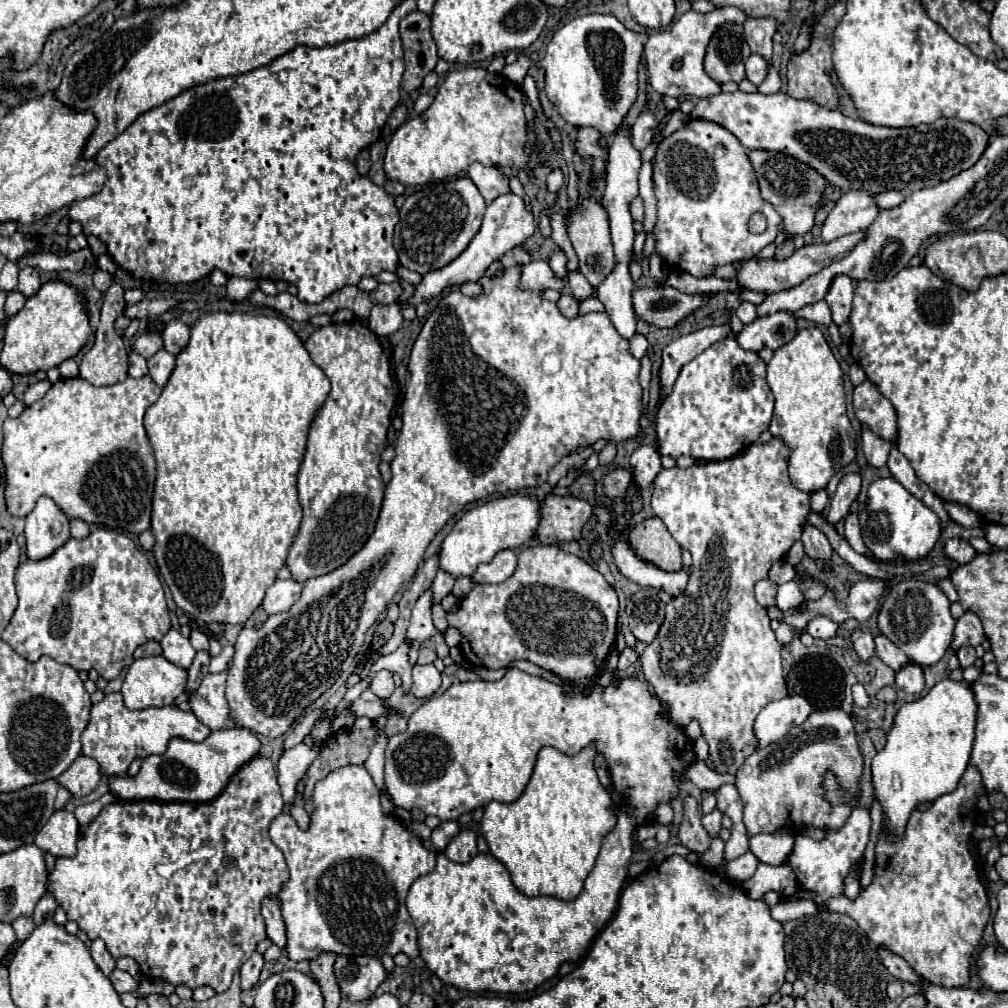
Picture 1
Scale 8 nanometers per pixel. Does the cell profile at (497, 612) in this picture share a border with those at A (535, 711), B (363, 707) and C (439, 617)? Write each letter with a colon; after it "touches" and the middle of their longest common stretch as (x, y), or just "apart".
A: touches (577, 680)
B: apart
C: touches (446, 620)

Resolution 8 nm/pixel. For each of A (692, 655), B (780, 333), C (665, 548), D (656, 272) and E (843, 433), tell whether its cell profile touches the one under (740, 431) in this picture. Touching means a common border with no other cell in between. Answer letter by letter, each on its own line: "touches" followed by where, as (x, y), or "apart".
A: touches (732, 455)
B: touches (742, 347)
C: apart
D: apart
E: touches (771, 393)

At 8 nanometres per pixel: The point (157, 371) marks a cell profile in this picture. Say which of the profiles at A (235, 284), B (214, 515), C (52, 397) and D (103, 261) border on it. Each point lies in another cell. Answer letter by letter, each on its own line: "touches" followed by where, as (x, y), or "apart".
A: apart
B: touches (172, 371)
C: touches (154, 381)
D: apart

